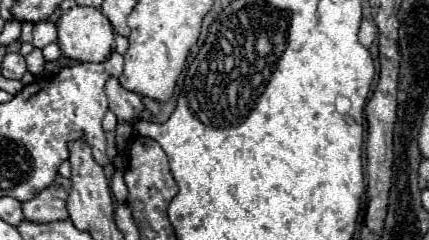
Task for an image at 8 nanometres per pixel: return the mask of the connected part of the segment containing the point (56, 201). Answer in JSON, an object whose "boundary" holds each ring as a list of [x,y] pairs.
{"boundary":[[[58,175],[48,189],[40,191],[36,197],[22,203],[24,219],[34,223],[50,223],[58,219],[68,219],[66,199],[68,199],[70,187],[72,187],[70,179],[64,179]]]}

